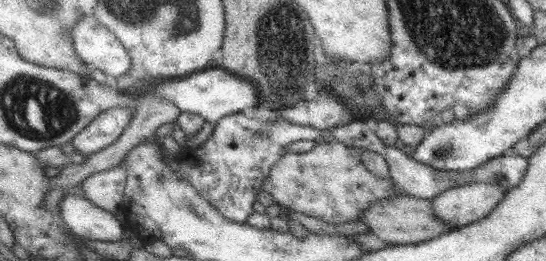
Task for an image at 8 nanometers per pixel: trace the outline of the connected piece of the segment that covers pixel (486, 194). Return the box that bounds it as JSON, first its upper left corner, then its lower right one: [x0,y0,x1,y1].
[431,183,507,228]

